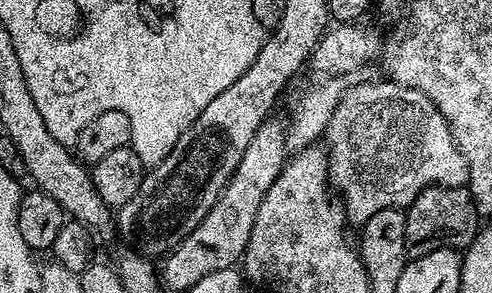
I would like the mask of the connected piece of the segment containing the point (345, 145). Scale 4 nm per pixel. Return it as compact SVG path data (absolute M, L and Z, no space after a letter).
M388 79L380 80L365 81L354 89L352 86L334 107L323 134L323 145L329 155L330 182L339 190L346 218L357 227L371 219L375 211L404 210L428 185L464 186L467 181L465 159L435 103L423 91L396 85Z

